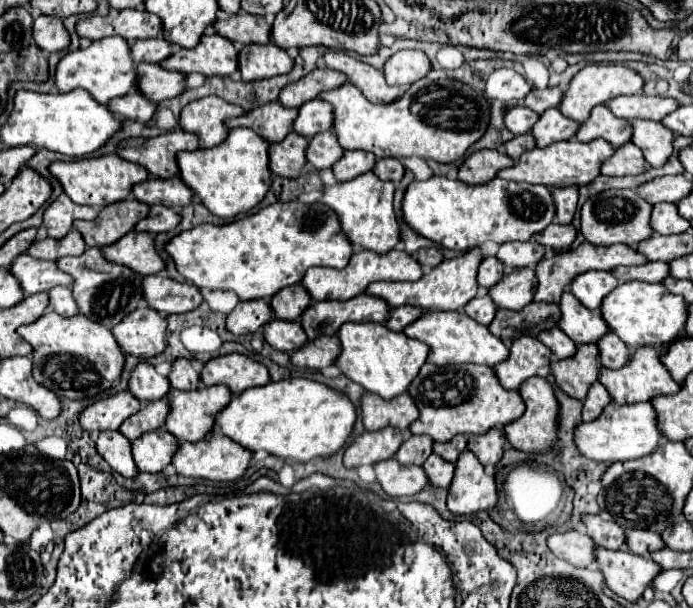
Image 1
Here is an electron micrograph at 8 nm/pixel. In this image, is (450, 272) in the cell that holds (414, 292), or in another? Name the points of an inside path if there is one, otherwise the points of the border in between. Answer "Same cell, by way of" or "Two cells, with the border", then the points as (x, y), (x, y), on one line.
Same cell, by way of (429, 287), (440, 279)

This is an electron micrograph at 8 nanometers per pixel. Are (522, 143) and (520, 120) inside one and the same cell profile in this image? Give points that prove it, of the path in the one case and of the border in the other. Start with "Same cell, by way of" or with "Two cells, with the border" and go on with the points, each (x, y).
Two cells, with the border (515, 136), (525, 135), (526, 133), (532, 132)

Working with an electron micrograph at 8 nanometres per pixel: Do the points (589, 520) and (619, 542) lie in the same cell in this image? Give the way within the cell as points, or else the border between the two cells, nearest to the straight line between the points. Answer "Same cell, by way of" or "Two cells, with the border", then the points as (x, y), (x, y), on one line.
Same cell, by way of (602, 542)

